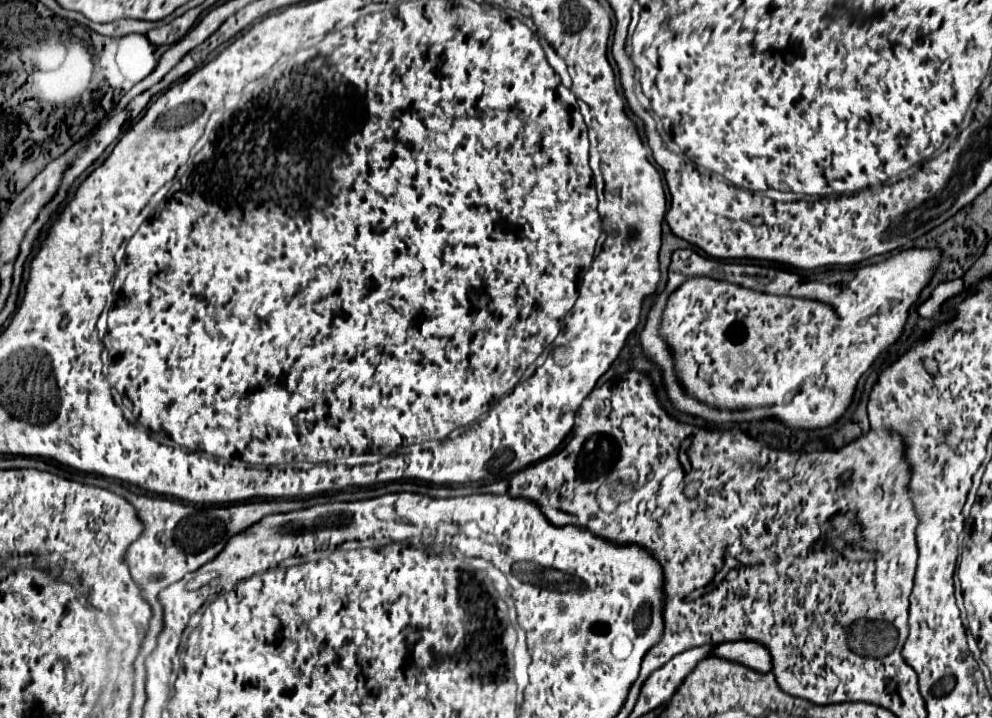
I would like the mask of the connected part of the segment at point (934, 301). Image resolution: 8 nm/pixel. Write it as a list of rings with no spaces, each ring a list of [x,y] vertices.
[[[961,279],[939,283],[939,285],[933,289],[931,297],[917,307],[919,317],[933,317],[935,313],[939,313],[939,309],[945,305],[945,301],[951,299],[951,291],[953,291],[953,293],[961,293],[961,289],[963,289],[963,281],[961,281]]]

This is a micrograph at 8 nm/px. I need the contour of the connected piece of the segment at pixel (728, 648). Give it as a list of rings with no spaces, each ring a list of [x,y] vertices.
[[[755,641],[719,643],[719,645],[713,647],[713,651],[709,655],[751,667],[753,671],[759,671],[759,673],[771,671],[771,659],[767,655],[767,649],[759,643],[755,643]]]

